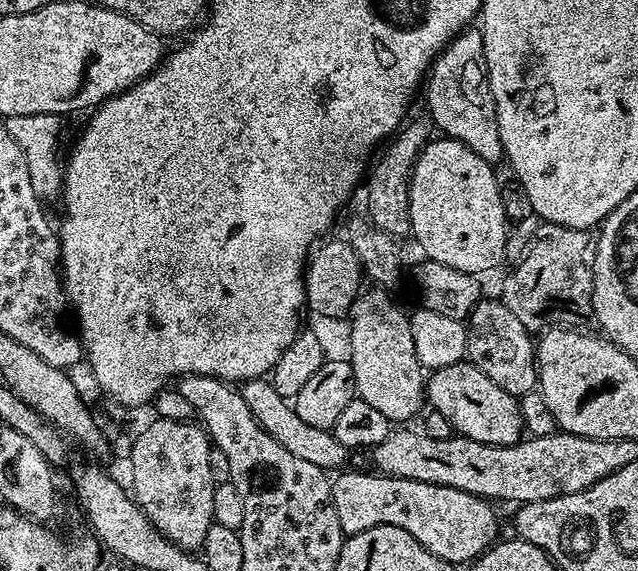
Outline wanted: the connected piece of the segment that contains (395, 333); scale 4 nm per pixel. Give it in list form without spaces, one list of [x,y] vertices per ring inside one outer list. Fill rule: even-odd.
[[[370,288],[355,302],[349,319],[348,361],[354,373],[357,397],[362,398],[364,404],[372,404],[391,424],[406,424],[409,418],[417,419],[423,413],[424,371],[420,360],[416,360],[407,311],[402,311],[390,298],[393,297],[387,291]]]

